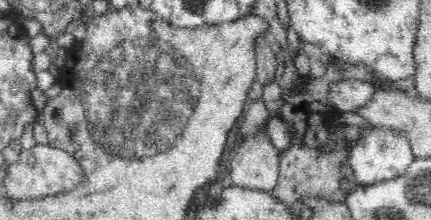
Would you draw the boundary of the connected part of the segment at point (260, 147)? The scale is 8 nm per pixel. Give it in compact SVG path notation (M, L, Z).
M263 129L241 141L232 152L233 185L269 193L278 177L277 150Z

